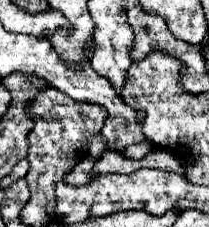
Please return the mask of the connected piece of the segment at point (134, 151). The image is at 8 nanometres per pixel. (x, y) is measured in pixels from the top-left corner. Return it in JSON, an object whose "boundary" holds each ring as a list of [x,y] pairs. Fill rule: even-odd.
{"boundary":[[[141,143],[141,145],[131,145],[131,147],[127,147],[127,151],[125,151],[123,155],[129,157],[129,159],[141,159],[141,157],[145,157],[149,151],[151,151],[149,143]]]}

